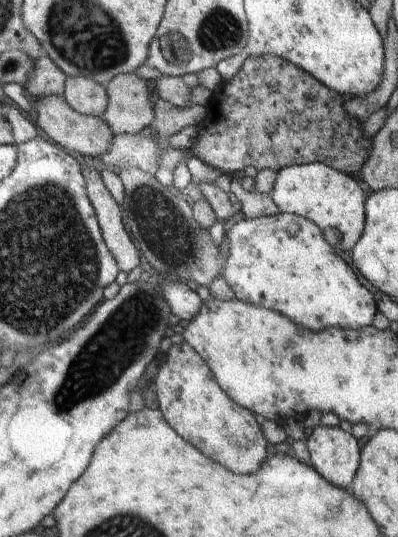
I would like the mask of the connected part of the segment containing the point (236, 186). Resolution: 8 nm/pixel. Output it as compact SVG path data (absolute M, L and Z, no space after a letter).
M227 174L230 180L230 189L238 202L241 204L241 212L245 218L254 219L262 216L275 216L280 213L280 210L275 206L268 194L255 192L255 190L247 191L241 188L242 174Z

